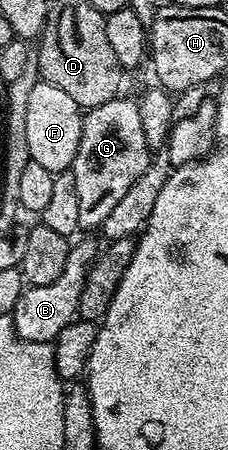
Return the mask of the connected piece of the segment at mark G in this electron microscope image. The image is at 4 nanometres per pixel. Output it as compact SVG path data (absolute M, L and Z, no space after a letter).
M124 98L108 100L108 104L100 104L82 116L80 148L76 148L72 173L76 180L80 227L86 232L97 231L108 218L108 212L128 197L132 184L151 169L152 151L140 125L140 112L133 101Z

